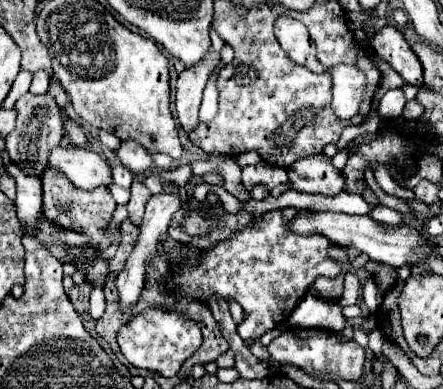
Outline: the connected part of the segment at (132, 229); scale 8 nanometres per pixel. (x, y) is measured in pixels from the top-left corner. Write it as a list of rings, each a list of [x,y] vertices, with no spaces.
[[[123,221],[123,223],[121,223],[121,243],[119,243],[119,247],[117,247],[115,257],[111,259],[111,261],[115,263],[115,273],[117,273],[117,271],[121,269],[121,265],[125,263],[131,247],[135,245],[137,235],[139,235],[139,233],[137,233],[137,227],[135,227],[131,221]]]

